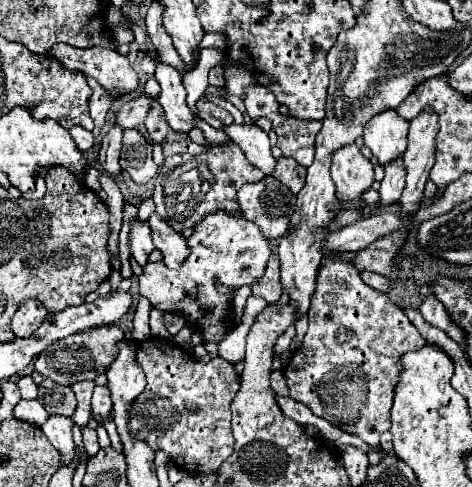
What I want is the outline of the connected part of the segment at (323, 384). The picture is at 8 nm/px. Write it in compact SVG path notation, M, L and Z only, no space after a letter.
M327 252L321 258L317 274L315 298L311 298L309 310L309 330L303 338L301 348L291 356L289 364L283 368L289 386L289 398L303 402L315 416L325 418L329 424L337 426L347 434L359 436L363 442L377 446L379 436L389 430L389 410L393 404L393 388L399 376L399 356L409 350L417 350L425 344L419 330L409 322L405 312L391 304L389 298L363 284L357 268L351 260L341 260L337 252Z

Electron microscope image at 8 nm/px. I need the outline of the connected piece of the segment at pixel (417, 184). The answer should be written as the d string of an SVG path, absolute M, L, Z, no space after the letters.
M425 110L409 126L409 146L403 154L403 164L407 170L407 186L401 194L401 214L413 214L423 200L425 182L429 170L435 164L435 134L439 132L437 118L431 110Z

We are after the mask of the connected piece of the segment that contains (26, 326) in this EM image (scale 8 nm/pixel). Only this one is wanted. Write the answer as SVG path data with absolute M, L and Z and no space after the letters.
M27 300L15 312L15 316L11 320L11 330L15 336L23 336L23 338L31 336L39 328L39 324L43 322L45 316L47 316L47 310L43 308L41 302Z

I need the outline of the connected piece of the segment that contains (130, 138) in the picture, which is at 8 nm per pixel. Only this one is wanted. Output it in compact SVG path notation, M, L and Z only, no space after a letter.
M139 130L123 132L123 148L119 162L121 170L129 174L137 184L147 184L157 174L157 166L151 158L151 144Z

